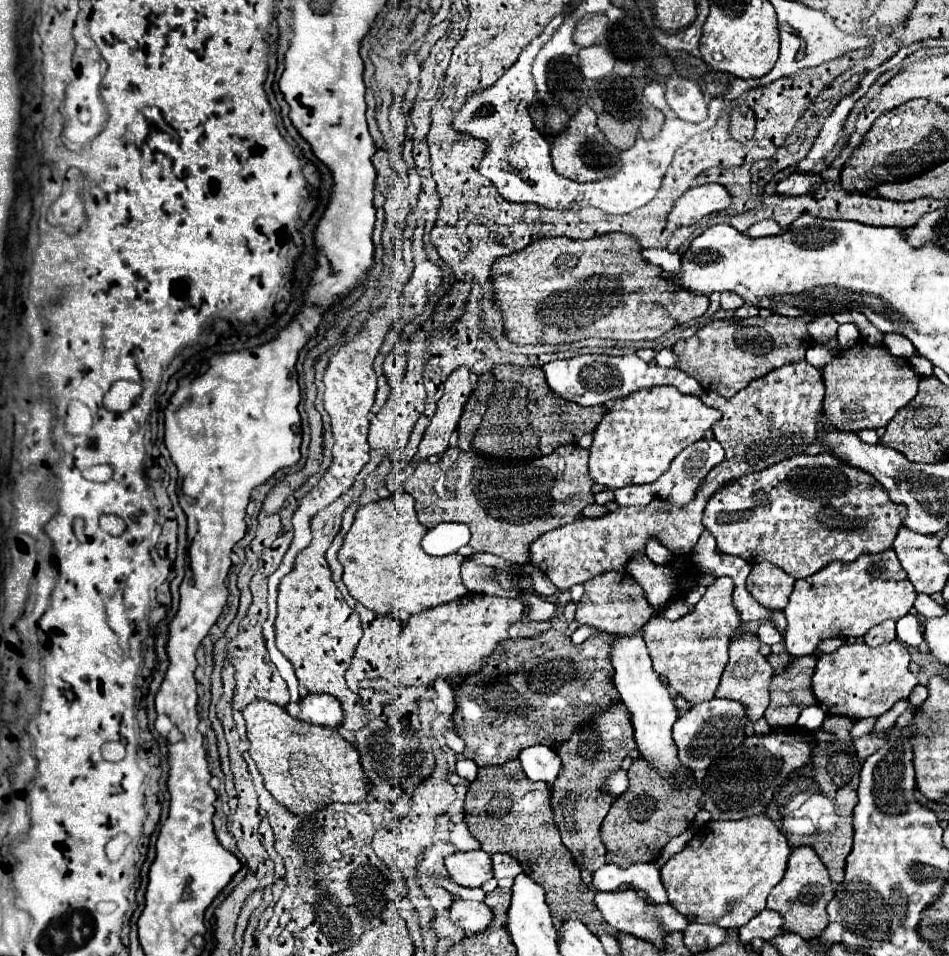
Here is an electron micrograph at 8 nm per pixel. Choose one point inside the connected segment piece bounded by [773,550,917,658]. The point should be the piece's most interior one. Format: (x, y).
(846, 599)

